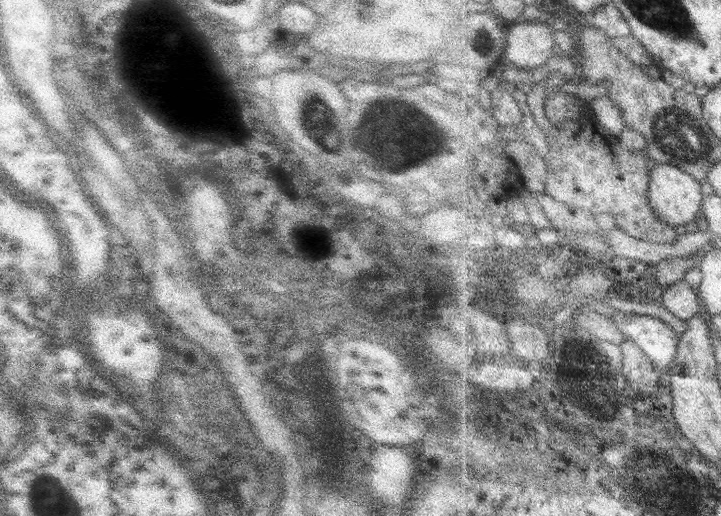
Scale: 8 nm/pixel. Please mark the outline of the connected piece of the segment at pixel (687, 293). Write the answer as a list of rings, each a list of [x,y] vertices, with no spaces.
[[[686,279],[663,291],[664,296],[660,302],[682,320],[690,321],[705,310],[699,291],[696,287],[692,288]]]

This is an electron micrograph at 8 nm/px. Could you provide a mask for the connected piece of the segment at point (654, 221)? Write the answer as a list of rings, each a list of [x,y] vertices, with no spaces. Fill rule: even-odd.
[[[587,110],[586,114],[573,116],[562,125],[553,122],[553,128],[546,132],[551,147],[546,192],[573,209],[586,209],[595,215],[612,213],[616,218],[616,226],[627,230],[632,236],[660,244],[676,244],[680,235],[677,227],[660,220],[650,202],[649,190],[654,169],[650,156],[645,151],[624,148],[619,138],[607,132],[594,116],[593,110]]]

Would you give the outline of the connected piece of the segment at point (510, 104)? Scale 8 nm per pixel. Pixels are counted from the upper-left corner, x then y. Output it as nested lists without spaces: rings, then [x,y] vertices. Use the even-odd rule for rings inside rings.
[[[500,81],[490,82],[488,87],[488,96],[492,96],[494,92],[494,116],[498,118],[500,124],[504,126],[518,126],[524,118],[524,112],[522,111],[522,106],[518,104],[516,96],[512,94],[513,87],[506,85]],[[494,88],[494,90],[492,90]]]

